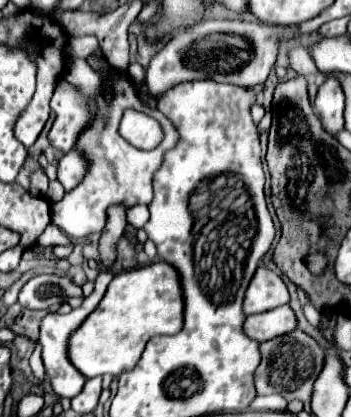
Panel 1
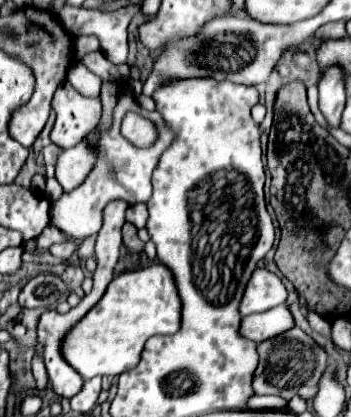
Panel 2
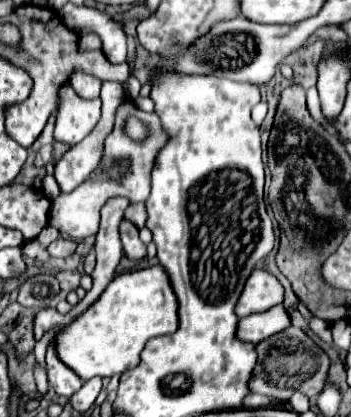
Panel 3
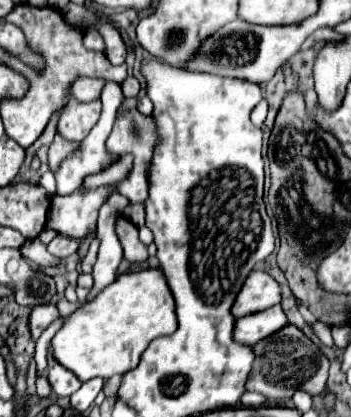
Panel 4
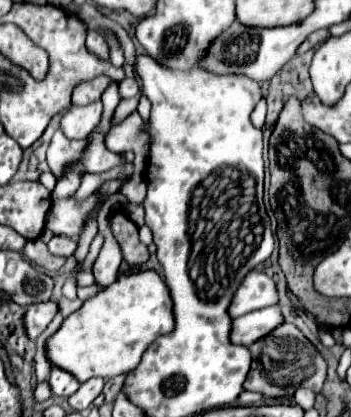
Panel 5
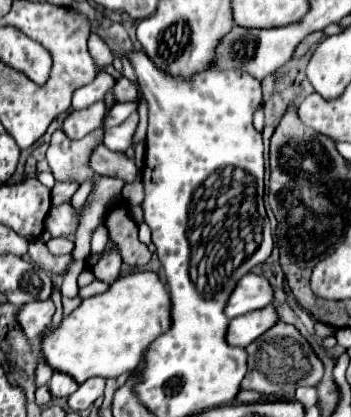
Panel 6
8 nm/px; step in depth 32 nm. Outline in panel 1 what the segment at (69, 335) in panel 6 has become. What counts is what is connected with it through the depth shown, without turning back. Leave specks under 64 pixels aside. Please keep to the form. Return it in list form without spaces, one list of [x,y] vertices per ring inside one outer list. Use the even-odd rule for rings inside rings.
[[[154,262],[138,270],[122,272],[114,276],[96,310],[84,320],[84,324],[80,324],[80,328],[76,328],[76,332],[72,332],[68,340],[68,360],[72,360],[72,364],[84,378],[94,378],[104,374],[118,376],[122,372],[132,370],[138,364],[140,354],[152,336],[176,334],[180,332],[182,324],[184,324],[184,298],[182,298],[180,278],[170,264]]]

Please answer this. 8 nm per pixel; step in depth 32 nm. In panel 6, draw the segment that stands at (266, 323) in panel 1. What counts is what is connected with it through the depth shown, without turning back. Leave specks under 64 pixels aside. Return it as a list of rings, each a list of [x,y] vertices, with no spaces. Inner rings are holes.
[[[272,306],[268,308],[260,308],[256,312],[248,312],[244,316],[232,318],[228,322],[228,332],[226,332],[226,340],[232,346],[246,346],[252,340],[256,340],[260,334],[264,334],[270,326],[276,324],[276,312]]]

